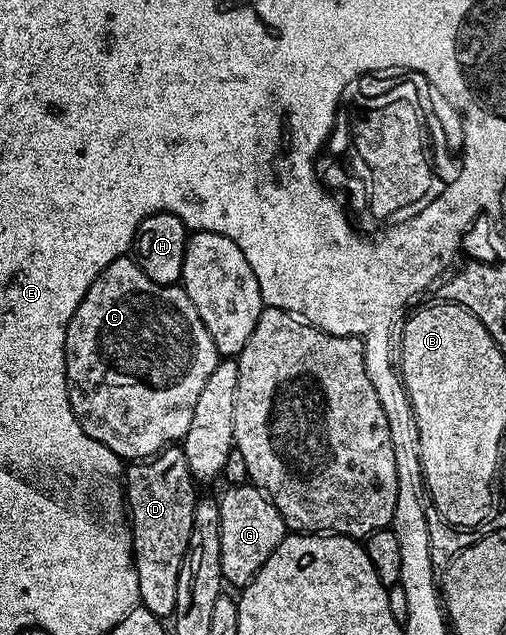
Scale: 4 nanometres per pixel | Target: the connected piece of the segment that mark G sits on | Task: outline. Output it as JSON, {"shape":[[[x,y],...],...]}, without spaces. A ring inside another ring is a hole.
{"shape":[[[231,485],[221,495],[221,573],[228,584],[242,589],[269,561],[273,549],[281,545],[289,528],[271,500],[254,485]]]}

